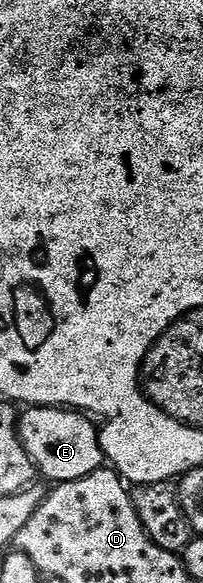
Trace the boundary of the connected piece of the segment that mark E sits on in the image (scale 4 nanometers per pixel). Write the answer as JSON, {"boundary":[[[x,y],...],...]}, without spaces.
{"boundary":[[[54,405],[28,407],[19,414],[22,447],[26,447],[26,455],[36,464],[41,478],[52,481],[48,483],[73,481],[98,471],[105,464],[104,448],[100,446],[100,435],[92,421],[83,412]]]}

